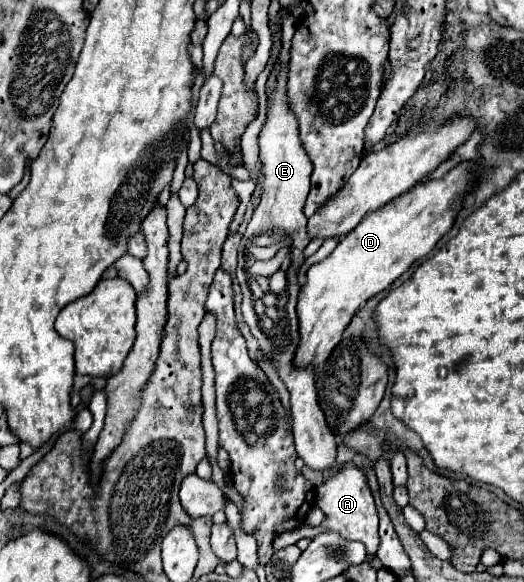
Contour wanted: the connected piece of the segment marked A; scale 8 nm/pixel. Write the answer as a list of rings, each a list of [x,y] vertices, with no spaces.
[[[346,464],[344,470],[336,472],[328,482],[318,486],[316,488],[316,506],[326,514],[324,522],[316,527],[304,523],[301,525],[302,527],[278,535],[272,544],[275,551],[296,544],[302,538],[314,538],[322,532],[338,532],[344,540],[362,542],[366,546],[368,556],[376,554],[376,550],[380,546],[378,512],[376,512],[376,504],[374,504],[370,488],[368,488],[366,476],[362,474],[360,468],[356,468],[354,464]]]

